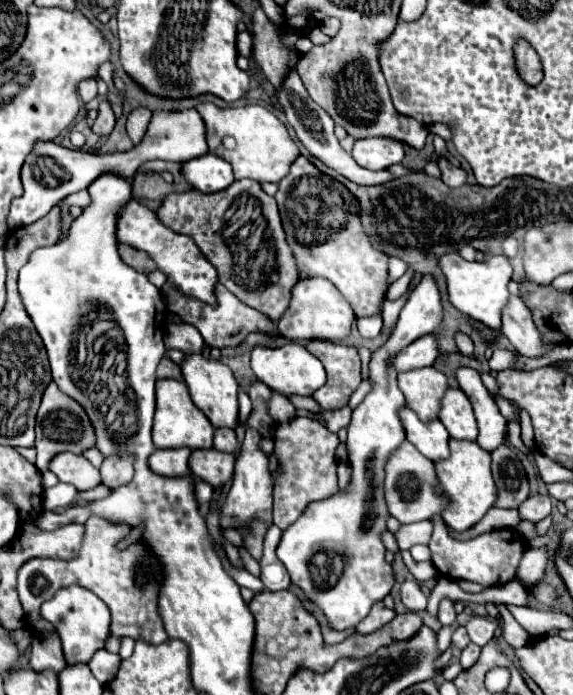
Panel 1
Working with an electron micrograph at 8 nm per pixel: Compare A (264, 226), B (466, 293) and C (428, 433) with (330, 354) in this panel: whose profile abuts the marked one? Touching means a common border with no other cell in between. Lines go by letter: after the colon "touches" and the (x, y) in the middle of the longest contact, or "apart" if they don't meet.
A: apart
B: apart
C: apart

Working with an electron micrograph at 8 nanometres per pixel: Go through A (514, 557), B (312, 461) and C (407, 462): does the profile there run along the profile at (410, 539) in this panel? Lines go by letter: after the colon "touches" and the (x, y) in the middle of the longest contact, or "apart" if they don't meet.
A: touches (431, 532)
B: apart
C: touches (416, 521)

